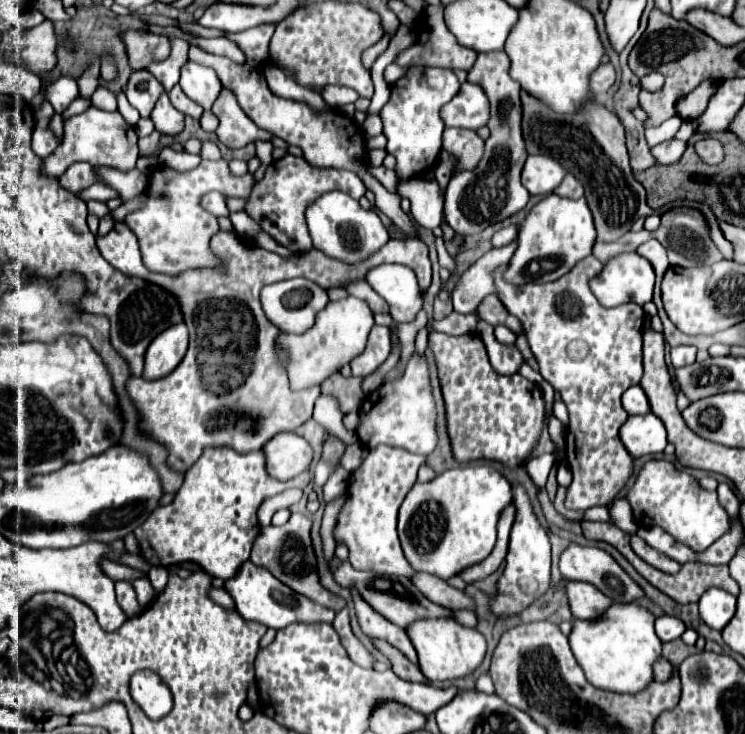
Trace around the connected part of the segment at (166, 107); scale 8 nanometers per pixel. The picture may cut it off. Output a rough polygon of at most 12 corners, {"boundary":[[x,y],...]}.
{"boundary":[[163,94],[151,120],[163,136],[179,134],[185,116]]}

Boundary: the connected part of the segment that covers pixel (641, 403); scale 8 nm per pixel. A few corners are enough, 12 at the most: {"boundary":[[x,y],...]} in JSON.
{"boundary":[[641,386],[625,390],[623,408],[637,416],[649,412]]}

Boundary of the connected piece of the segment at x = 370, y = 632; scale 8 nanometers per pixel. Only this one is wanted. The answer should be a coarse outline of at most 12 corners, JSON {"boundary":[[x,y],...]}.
{"boundary":[[353,594],[359,626],[367,636],[387,640],[413,664],[417,652],[403,628],[385,620]]}

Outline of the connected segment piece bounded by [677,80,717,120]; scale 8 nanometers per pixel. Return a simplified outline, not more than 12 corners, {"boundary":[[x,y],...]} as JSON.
{"boundary":[[713,80],[701,82],[677,102],[683,120],[701,116],[715,94]]}

